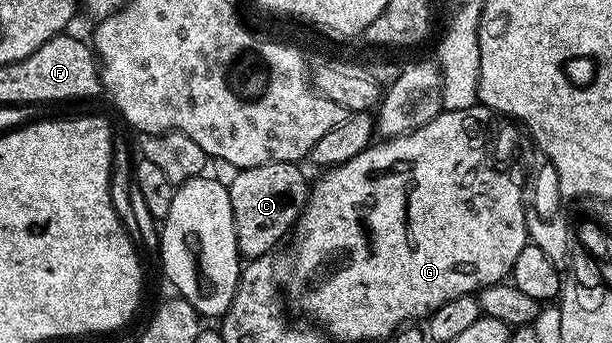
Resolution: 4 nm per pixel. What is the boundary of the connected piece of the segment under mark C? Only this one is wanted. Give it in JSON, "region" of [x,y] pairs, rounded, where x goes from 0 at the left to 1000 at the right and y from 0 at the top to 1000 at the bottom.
{"region":[[[438,472],[436,478],[412,484],[402,496],[389,493],[384,528],[374,539],[374,569],[377,571],[377,618],[384,641],[387,720],[395,755],[405,758],[444,743],[448,738],[444,729],[464,694],[467,703],[469,685],[480,668],[508,563],[507,522],[498,522],[498,507],[490,496],[492,490],[484,472]]]}

